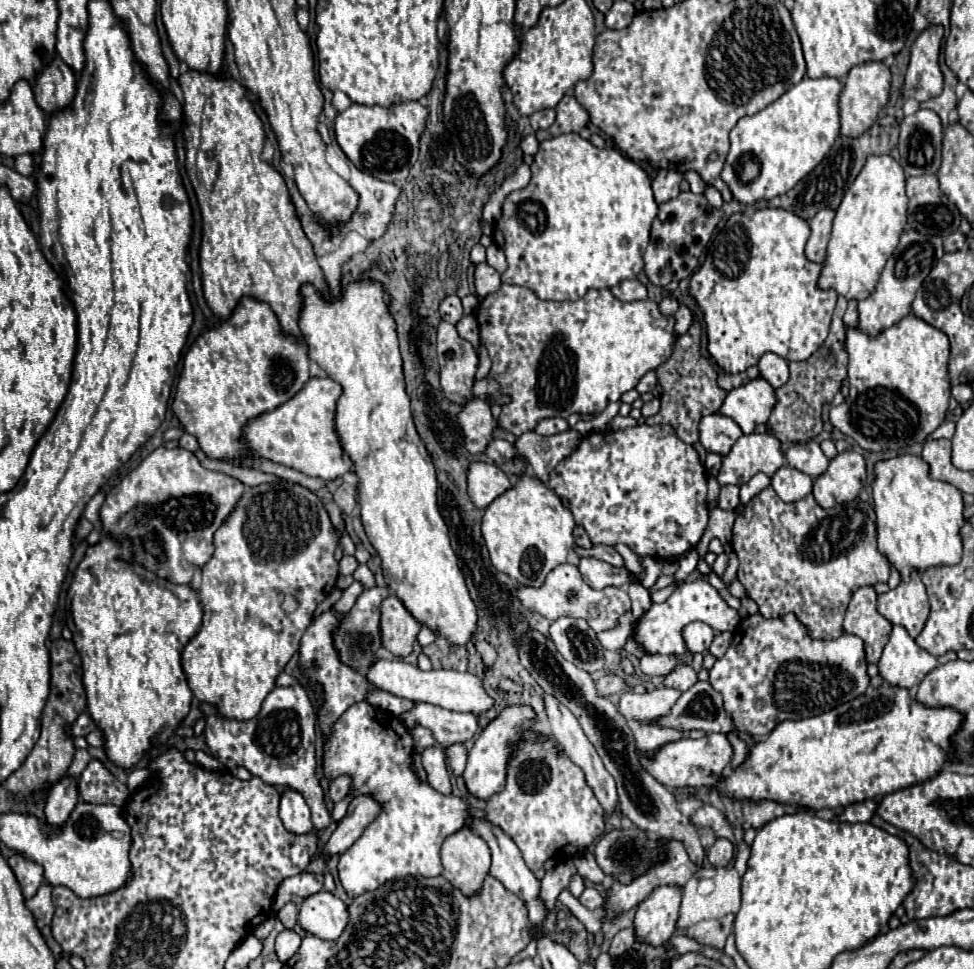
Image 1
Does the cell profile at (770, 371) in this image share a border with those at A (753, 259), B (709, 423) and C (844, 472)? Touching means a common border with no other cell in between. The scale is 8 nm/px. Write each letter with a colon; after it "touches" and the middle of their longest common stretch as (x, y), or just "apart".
A: touches (774, 354)
B: apart
C: apart

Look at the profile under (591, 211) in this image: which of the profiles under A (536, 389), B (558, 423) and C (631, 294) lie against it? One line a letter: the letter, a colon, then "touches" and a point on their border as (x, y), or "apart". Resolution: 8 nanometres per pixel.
A: touches (554, 300)
B: apart
C: touches (624, 279)

